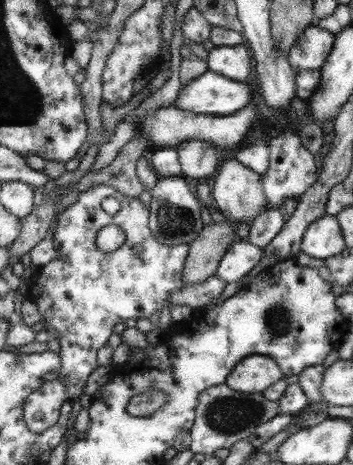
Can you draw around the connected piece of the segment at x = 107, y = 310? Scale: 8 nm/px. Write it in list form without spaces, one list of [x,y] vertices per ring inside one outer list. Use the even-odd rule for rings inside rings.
[[[98,184],[92,185],[78,194],[77,200],[56,214],[56,225],[53,235],[53,248],[59,252],[59,257],[49,260],[43,266],[33,267],[27,282],[24,299],[33,302],[38,312],[59,333],[60,359],[62,368],[60,375],[43,387],[36,388],[32,394],[24,399],[23,419],[27,427],[37,435],[58,422],[61,408],[65,401],[71,401],[73,395],[80,394],[87,376],[97,368],[97,348],[107,344],[115,322],[125,320],[147,319],[151,314],[169,305],[169,294],[184,286],[182,280],[182,265],[188,256],[188,244],[165,246],[157,243],[150,230],[147,230],[147,206],[143,206],[138,198],[123,196],[115,188]],[[107,196],[112,196],[120,204],[119,210],[113,215],[105,214],[99,208],[99,202]],[[114,224],[120,226],[124,232],[124,242],[114,253],[103,253],[95,247],[96,232],[102,226]],[[134,247],[141,247],[140,255],[131,251]]]

